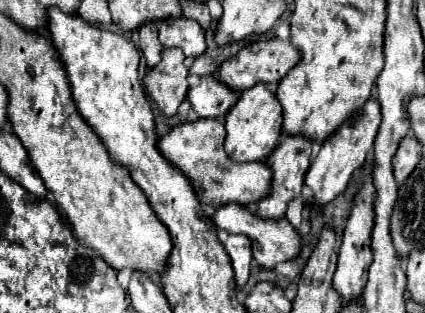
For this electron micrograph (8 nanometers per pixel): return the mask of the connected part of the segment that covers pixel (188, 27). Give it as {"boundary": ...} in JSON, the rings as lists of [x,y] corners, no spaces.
{"boundary":[[[164,19],[158,23],[158,33],[164,47],[178,47],[186,57],[198,57],[206,51],[204,31],[194,19]]]}

